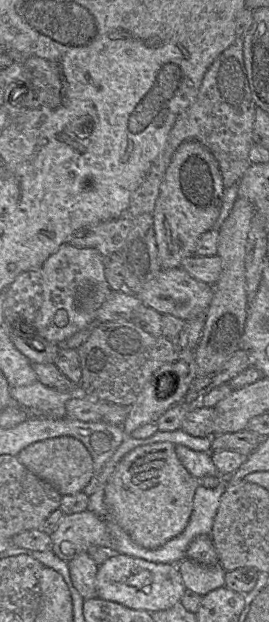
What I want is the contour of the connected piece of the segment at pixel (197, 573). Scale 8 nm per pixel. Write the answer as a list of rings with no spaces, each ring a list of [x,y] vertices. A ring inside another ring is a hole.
[[[189,559],[176,565],[186,589],[204,596],[212,590],[225,586],[226,571],[221,565],[205,566]]]

